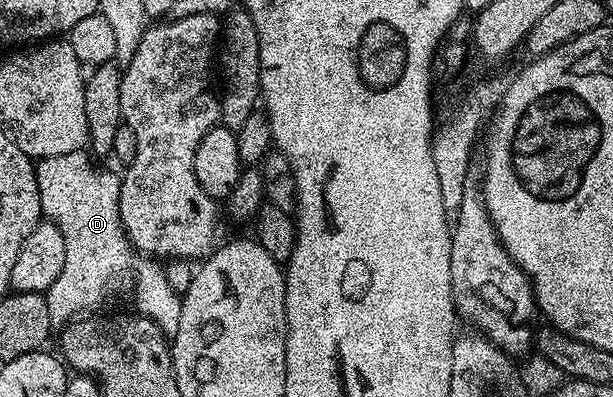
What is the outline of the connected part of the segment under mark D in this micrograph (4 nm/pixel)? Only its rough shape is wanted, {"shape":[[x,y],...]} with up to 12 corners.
{"shape":[[83,150],[34,169],[64,234],[44,294],[55,326],[134,278],[137,313],[167,338],[182,296],[120,218],[121,179]]}

